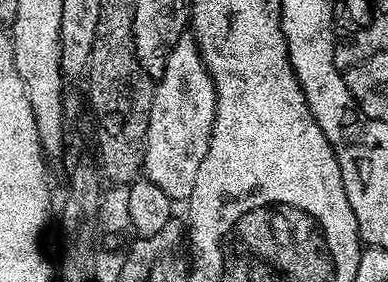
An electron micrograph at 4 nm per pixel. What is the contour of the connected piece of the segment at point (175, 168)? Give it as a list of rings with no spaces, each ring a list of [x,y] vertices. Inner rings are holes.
[[[185,36],[174,44],[152,91],[152,107],[146,128],[143,177],[149,178],[166,196],[186,200],[194,188],[194,176],[208,151],[216,115],[216,89],[204,67],[196,39]]]

